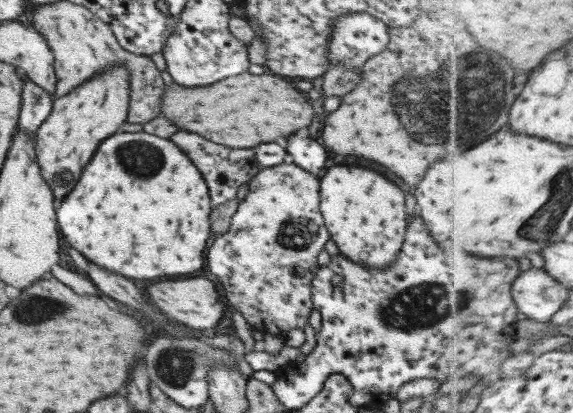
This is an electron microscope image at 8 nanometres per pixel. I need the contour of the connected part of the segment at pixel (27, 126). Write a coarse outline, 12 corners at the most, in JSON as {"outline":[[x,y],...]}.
{"outline":[[25,71],[20,128],[28,134],[48,118],[54,100]]}

